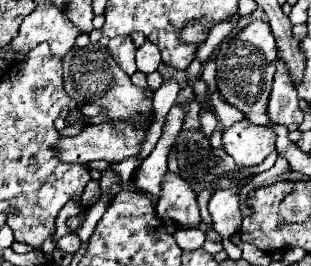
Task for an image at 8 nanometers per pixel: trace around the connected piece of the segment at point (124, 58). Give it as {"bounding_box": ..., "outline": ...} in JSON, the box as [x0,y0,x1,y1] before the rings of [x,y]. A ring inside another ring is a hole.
{"bounding_box":[108,36,136,76],"outline":[[[118,36],[118,38],[112,38],[108,42],[108,50],[110,54],[114,56],[114,60],[118,62],[118,66],[128,72],[128,76],[132,76],[136,72],[136,64],[134,64],[134,52],[136,52],[136,46],[132,42],[130,36]]]}

